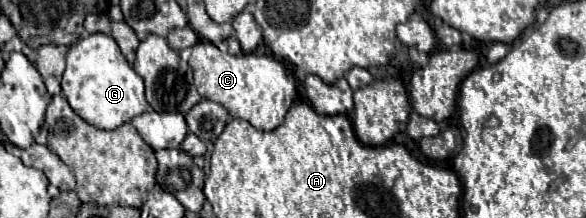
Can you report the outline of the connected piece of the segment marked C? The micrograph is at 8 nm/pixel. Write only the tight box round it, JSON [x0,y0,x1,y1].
[167,26,295,132]

